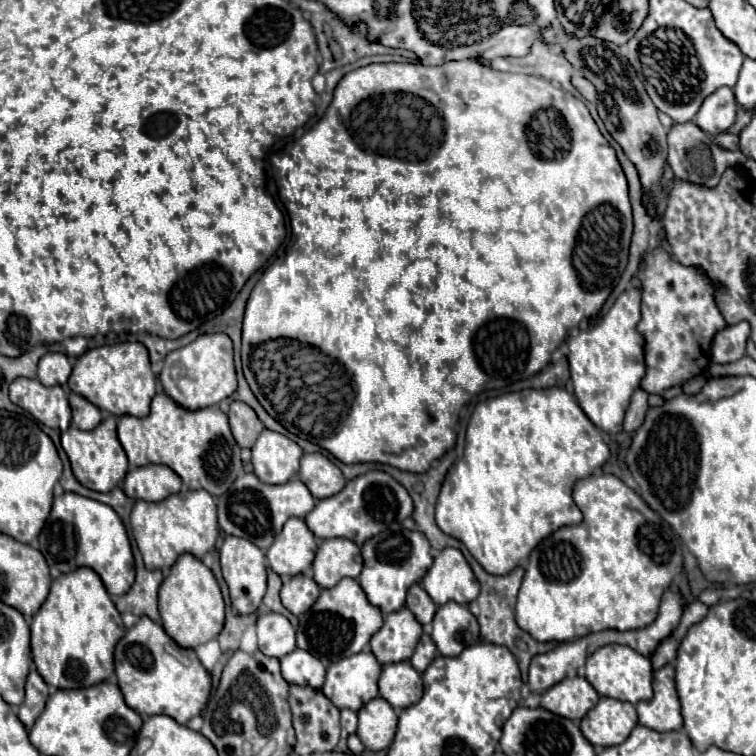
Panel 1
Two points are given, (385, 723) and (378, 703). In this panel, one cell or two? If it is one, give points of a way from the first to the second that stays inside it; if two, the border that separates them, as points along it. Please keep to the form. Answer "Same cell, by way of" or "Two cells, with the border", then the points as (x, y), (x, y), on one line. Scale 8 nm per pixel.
Same cell, by way of (384, 709)

